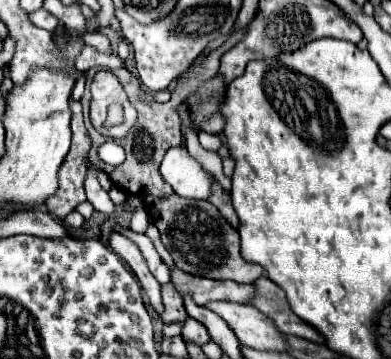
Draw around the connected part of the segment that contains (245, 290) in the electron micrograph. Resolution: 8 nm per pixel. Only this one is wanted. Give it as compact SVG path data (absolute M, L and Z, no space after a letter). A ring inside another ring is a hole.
M179 268L171 270L171 282L179 294L189 294L195 302L207 304L207 300L229 300L247 304L251 300L251 294L255 292L253 284L237 284L231 280L211 280L211 278L199 278L191 276Z

